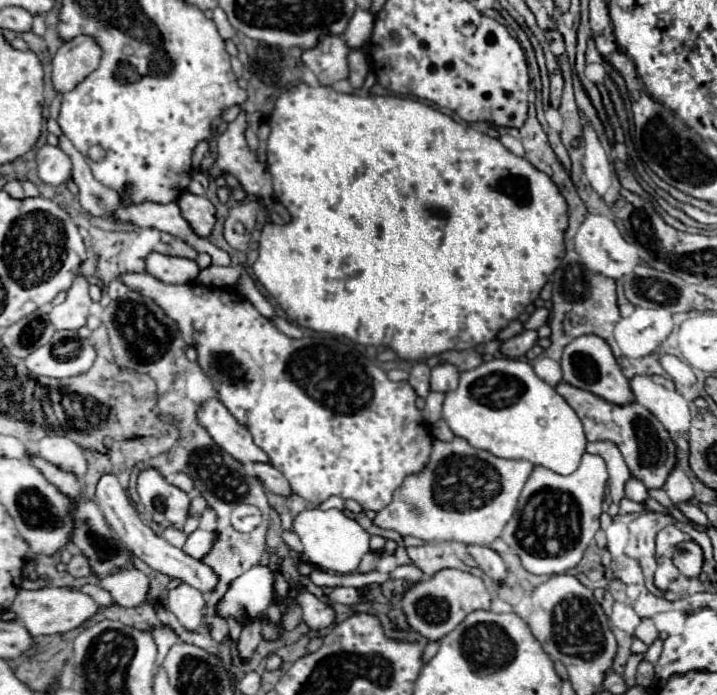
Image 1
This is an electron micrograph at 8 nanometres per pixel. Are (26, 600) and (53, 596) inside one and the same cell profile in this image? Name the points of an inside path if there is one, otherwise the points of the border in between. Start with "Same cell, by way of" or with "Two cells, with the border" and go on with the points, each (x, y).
Same cell, by way of (39, 596)

